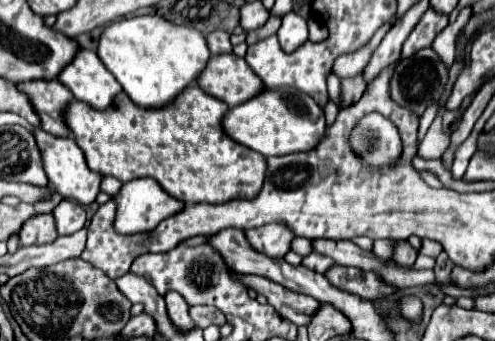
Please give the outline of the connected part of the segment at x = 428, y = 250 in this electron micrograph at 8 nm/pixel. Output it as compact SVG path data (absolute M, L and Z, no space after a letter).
M421 239L421 249L417 251L419 255L429 255L429 257L437 257L443 251L443 245L439 241L433 239Z

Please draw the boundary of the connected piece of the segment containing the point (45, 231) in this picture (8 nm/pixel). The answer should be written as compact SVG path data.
M51 213L29 217L29 221L25 221L25 225L21 225L19 229L19 243L23 247L51 243L55 237L57 237L57 229L55 229L55 219Z

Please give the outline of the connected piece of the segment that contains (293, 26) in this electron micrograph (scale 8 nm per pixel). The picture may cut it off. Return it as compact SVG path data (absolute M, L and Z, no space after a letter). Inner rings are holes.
M289 11L287 15L283 15L283 23L277 31L277 39L281 47L287 53L291 53L293 49L297 49L301 43L307 41L307 21L299 13Z

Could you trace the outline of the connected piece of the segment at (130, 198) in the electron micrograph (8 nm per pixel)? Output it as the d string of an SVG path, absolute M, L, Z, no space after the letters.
M141 177L137 181L127 181L121 185L119 193L111 197L113 201L117 201L117 213L115 213L115 229L121 235L133 235L133 233L145 233L153 227L157 227L163 219L167 219L173 213L179 213L183 209L183 203L177 201L175 197L169 197L161 185L157 185L157 181Z

